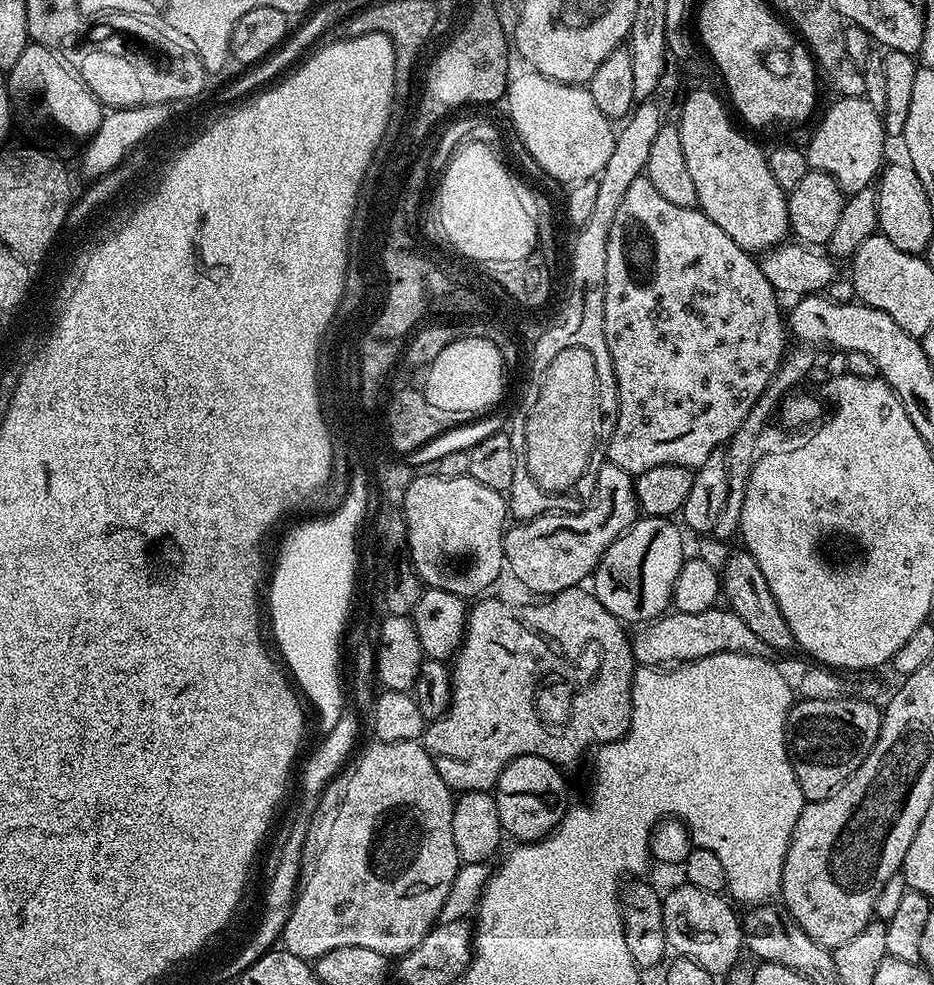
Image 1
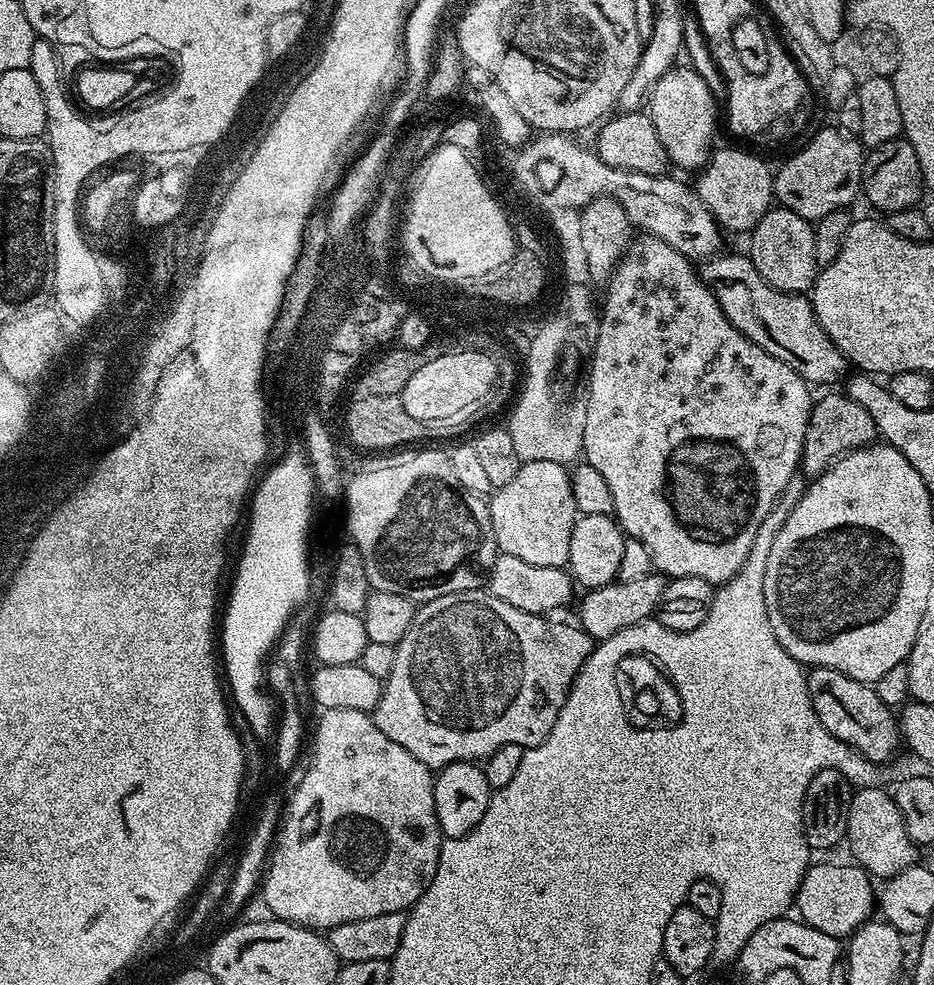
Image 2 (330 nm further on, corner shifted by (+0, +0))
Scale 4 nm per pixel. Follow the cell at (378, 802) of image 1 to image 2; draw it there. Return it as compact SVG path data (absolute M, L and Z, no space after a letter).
M329 708L319 714L312 761L292 797L287 797L262 892L264 888L264 904L275 919L327 930L342 922L411 909L434 878L442 837L434 810L434 776L428 767L386 738L367 712Z

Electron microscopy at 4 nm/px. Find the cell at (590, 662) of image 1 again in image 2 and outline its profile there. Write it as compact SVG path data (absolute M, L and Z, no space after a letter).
M488 590L446 594L442 598L423 601L417 607L410 630L406 630L406 634L396 645L394 670L390 670L390 678L383 681L378 706L370 713L372 721L378 726L378 730L382 730L382 734L386 734L386 738L398 742L402 750L410 750L410 754L414 754L414 758L418 758L418 762L425 764L429 770L439 770L459 760L483 761L507 744L522 746L526 750L538 747L548 737L550 730L554 730L554 722L558 722L558 714L569 692L572 691L573 684L576 683L576 676L579 675L580 668L588 661L588 655L594 647L592 637L588 636L583 628L575 623L572 623L573 625L559 624L552 619L556 618L518 610L518 606L510 606L510 602L502 602L502 598L493 596Z

